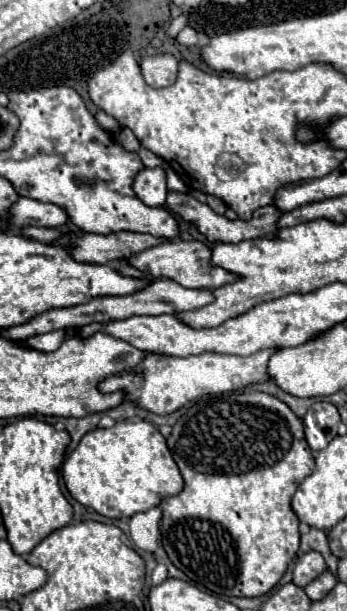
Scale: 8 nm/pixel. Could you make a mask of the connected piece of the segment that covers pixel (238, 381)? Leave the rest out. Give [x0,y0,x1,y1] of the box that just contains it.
[98,350,274,414]

